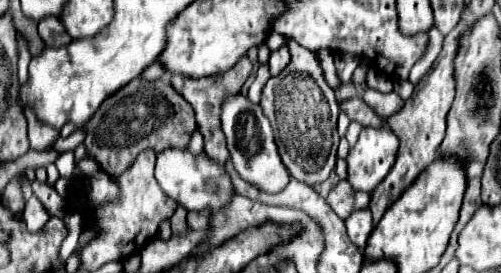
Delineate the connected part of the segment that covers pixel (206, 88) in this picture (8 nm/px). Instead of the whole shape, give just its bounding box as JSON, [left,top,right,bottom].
[171,57,251,165]

